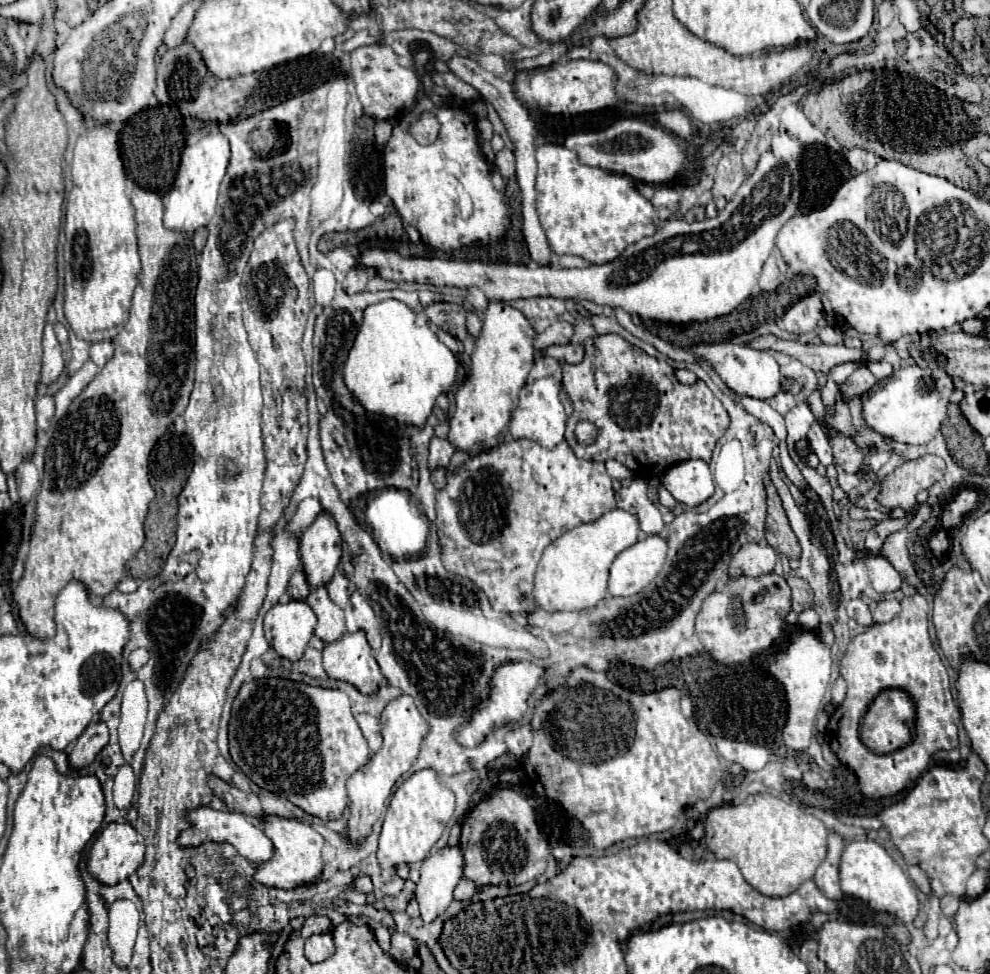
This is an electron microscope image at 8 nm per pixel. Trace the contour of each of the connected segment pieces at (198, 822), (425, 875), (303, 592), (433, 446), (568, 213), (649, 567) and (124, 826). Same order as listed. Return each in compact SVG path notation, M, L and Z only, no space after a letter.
M198 807L196 811L190 811L188 813L188 819L190 819L190 829L184 831L180 837L178 837L178 843L182 847L188 847L188 845L198 845L198 843L204 843L204 841L226 841L230 845L234 845L234 849L248 861L260 865L264 861L268 861L274 853L274 845L272 841L266 837L264 829L256 823L252 823L252 819L242 813L236 813L234 811L214 811L210 807Z
M446 845L420 867L420 881L416 885L416 899L424 923L434 921L452 903L452 891L462 879L464 855L460 845Z
M296 571L290 581L288 581L288 587L286 587L286 593L290 595L290 599L296 599L296 601L304 601L310 593L310 585L306 581L306 575L302 571Z
M434 437L430 441L430 457L428 457L428 469L434 471L434 469L442 469L442 467L448 467L452 455L454 455L454 447L448 439L438 439Z
M554 143L540 145L536 151L536 161L538 161L538 175L536 175L538 217L546 231L548 245L556 255L578 255L588 263L604 265L614 261L628 245L640 241L642 237L654 235L658 225L658 213L652 207L652 203L644 195L640 195L632 177L582 165L574 151Z
M648 535L618 553L610 565L608 593L628 597L648 587L648 583L662 571L666 549L668 543L662 535Z
M110 823L94 841L88 857L88 871L104 885L128 879L144 863L144 837L130 823Z

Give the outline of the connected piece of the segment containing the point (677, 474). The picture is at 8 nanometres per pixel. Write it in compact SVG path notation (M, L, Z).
M698 459L682 461L670 467L662 477L662 485L672 493L676 501L688 507L704 503L714 493L712 473L708 465Z

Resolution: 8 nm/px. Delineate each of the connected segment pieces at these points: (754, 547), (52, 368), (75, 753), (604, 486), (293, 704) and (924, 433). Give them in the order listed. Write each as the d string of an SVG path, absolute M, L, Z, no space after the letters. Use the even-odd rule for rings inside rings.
M766 541L746 543L746 547L742 547L742 551L738 551L738 555L734 555L734 559L730 561L728 575L730 579L736 579L738 575L760 577L774 571L776 559L776 551Z
M46 323L44 327L44 355L42 355L42 373L40 373L40 383L42 385L52 385L60 373L64 371L64 359L62 359L62 349L60 343L54 335L52 323Z
M102 721L90 723L86 727L86 731L78 737L72 751L68 753L70 769L78 771L78 769L90 765L94 761L94 757L100 753L100 749L106 747L106 743L108 743L108 727Z
M530 439L506 441L498 445L498 449L482 451L466 461L448 477L446 487L438 491L436 527L442 547L442 563L450 573L460 577L466 575L478 589L482 589L492 609L514 615L532 613L536 607L530 591L542 551L562 533L576 525L596 521L612 509L616 509L616 499L604 462L578 459L566 441L554 449L544 449Z
M264 677L244 683L238 697L234 699L230 719L230 755L232 761L258 787L292 801L308 815L314 815L324 821L334 821L342 817L348 805L346 779L368 763L370 749L356 719L352 717L350 699L344 691L310 687L288 679Z
M918 365L904 367L878 381L864 397L862 397L862 419L870 429L880 433L886 439L894 439L898 443L924 445L928 443L942 425L946 417L946 407L952 395L952 377L944 375L942 369L930 371L920 369Z

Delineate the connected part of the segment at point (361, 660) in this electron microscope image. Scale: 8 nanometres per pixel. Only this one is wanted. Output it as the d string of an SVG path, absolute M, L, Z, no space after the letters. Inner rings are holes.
M358 631L354 635L346 633L342 639L326 645L324 647L324 669L326 669L328 677L346 681L346 683L354 685L360 693L368 695L368 697L376 695L380 687L385 684L385 679L378 663L372 655L372 649L370 649L370 645L366 641L364 631Z

